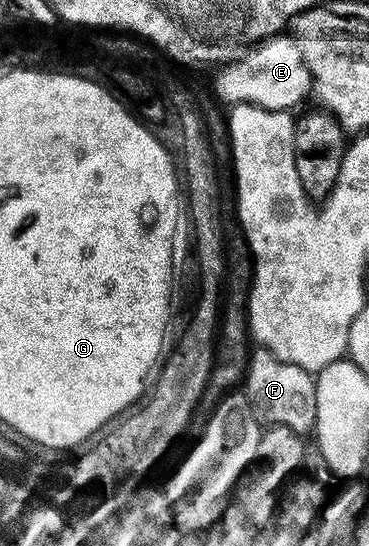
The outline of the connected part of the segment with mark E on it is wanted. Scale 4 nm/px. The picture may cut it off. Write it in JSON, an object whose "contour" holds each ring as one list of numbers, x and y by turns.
{"contour":[[290,33,274,35,249,48,246,54,219,71,222,72,214,79,214,91,226,105,251,103,269,111,290,111,312,91,310,66,306,64,298,40]]}

